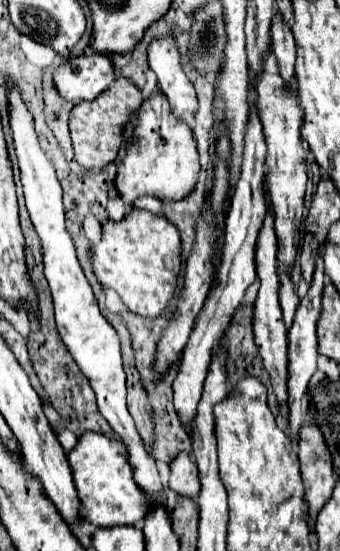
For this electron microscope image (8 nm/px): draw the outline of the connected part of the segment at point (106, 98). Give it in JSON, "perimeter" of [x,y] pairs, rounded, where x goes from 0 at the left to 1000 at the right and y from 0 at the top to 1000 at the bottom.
{"perimeter":[[[344,142],[303,171],[285,174],[285,181],[221,189],[203,214],[203,240],[215,254],[221,290],[244,305],[268,309],[303,309],[309,298],[326,298],[362,261],[362,229],[403,203],[415,185],[421,174],[403,163],[403,156],[368,142]]]}

